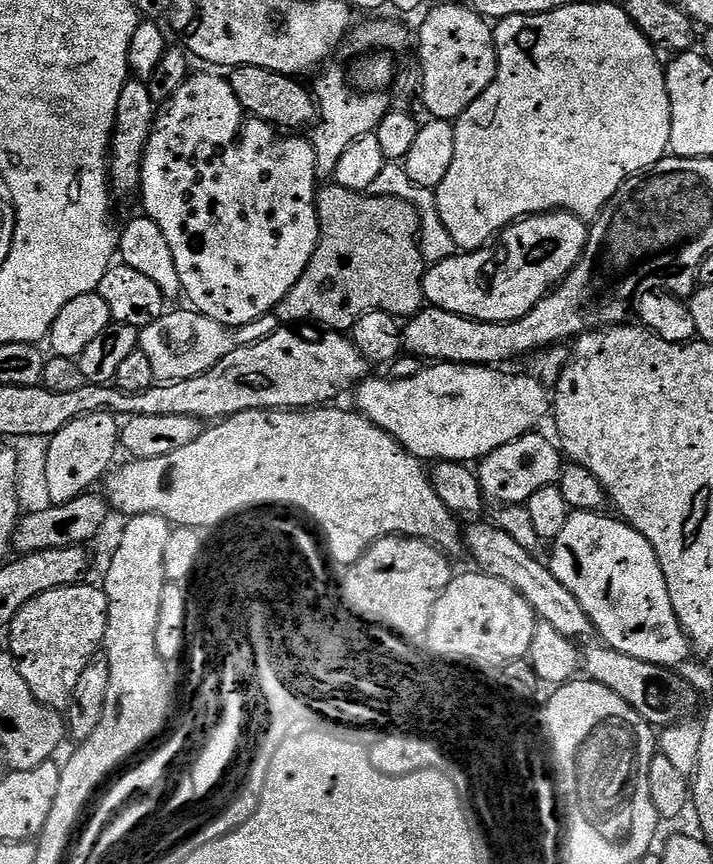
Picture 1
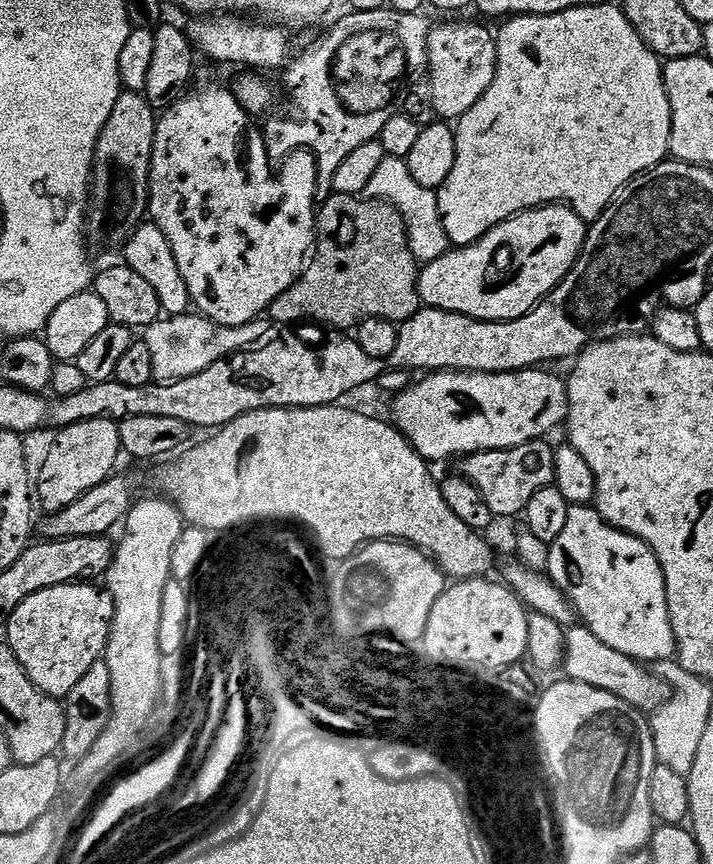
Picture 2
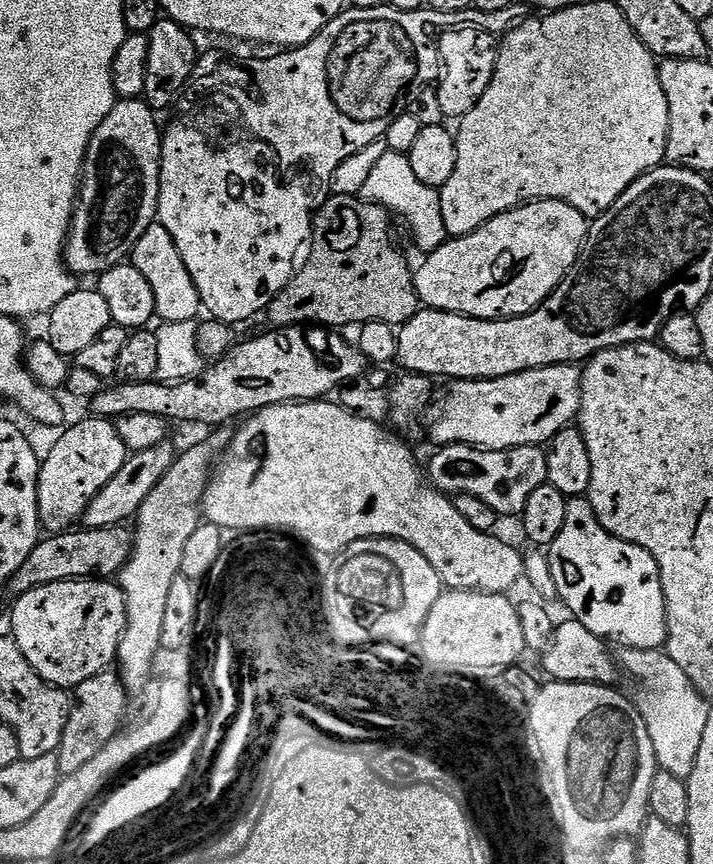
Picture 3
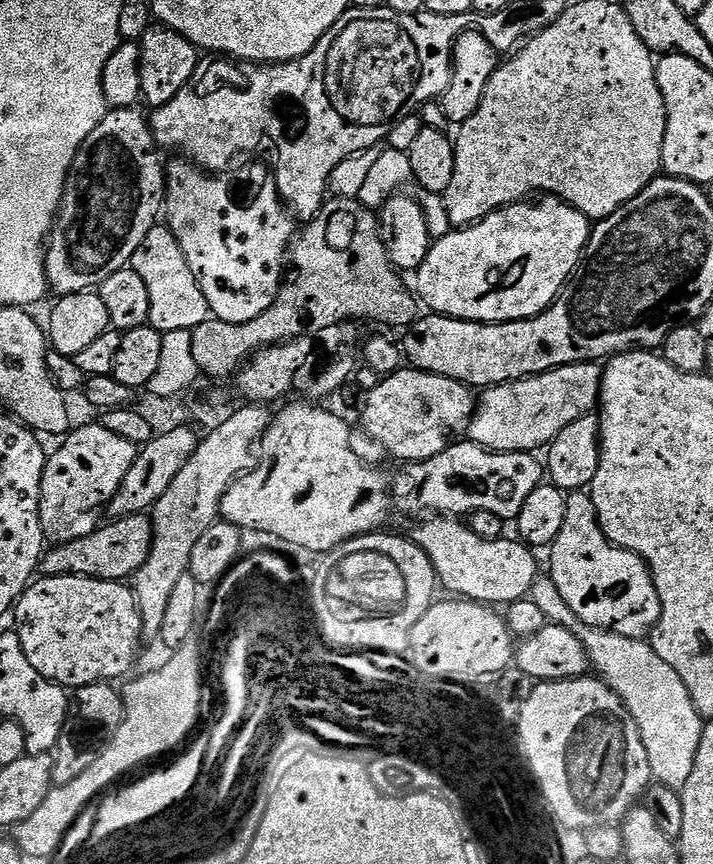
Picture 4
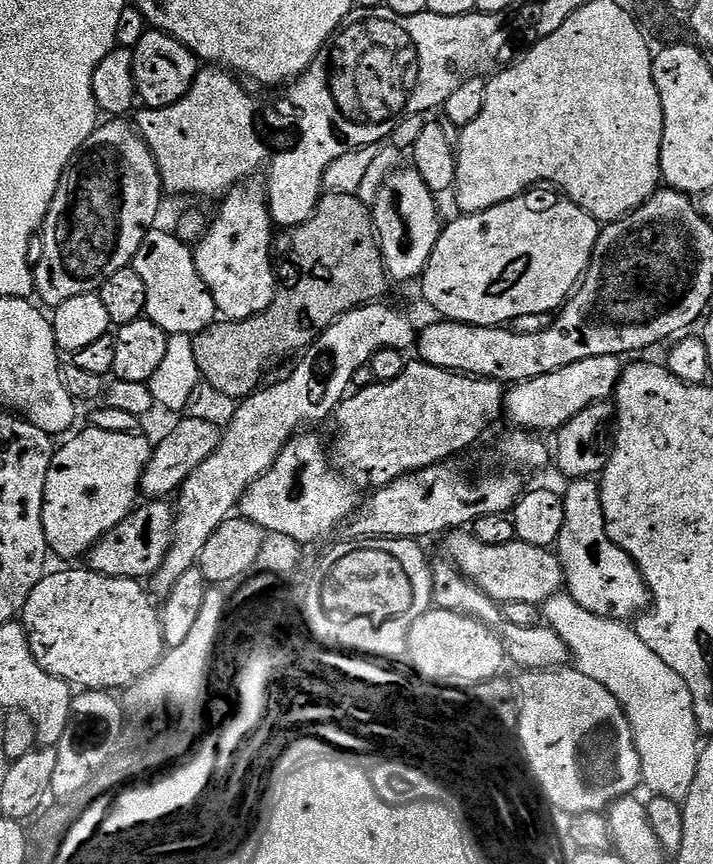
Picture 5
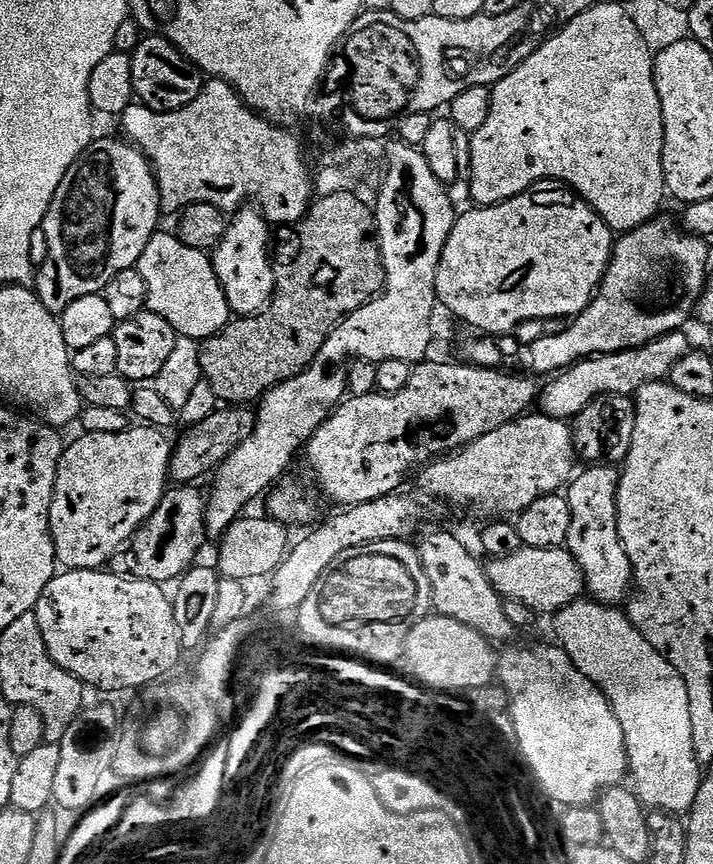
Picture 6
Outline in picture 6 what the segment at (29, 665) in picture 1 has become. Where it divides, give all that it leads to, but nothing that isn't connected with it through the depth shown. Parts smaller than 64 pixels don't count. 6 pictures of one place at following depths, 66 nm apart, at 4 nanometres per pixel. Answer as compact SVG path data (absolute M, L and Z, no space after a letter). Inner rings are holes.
M87 568L86 570L61 571L59 574L53 576L52 581L46 586L46 590L42 590L42 598L38 598L34 609L36 621L38 622L38 630L42 632L42 642L46 644L46 650L55 664L62 666L62 670L74 674L74 678L81 680L89 689L101 688L104 692L124 692L127 688L143 690L149 684L163 681L169 675L167 672L179 662L180 655L182 655L180 635L178 634L178 626L176 625L176 615L172 609L172 600L169 593L167 596L164 592L167 591L159 584L146 582L145 580L131 580L128 576L115 576L110 570Z

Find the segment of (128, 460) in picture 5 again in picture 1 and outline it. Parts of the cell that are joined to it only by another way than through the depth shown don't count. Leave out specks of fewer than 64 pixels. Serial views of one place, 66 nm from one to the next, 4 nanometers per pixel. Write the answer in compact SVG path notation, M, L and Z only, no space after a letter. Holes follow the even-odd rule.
M91 412L85 416L74 418L62 430L58 430L47 441L48 453L44 456L44 483L49 491L49 497L53 504L65 504L74 498L85 495L89 491L91 484L99 485L104 477L108 475L113 467L112 459L115 458L116 452L120 448L120 429L117 417L110 412Z

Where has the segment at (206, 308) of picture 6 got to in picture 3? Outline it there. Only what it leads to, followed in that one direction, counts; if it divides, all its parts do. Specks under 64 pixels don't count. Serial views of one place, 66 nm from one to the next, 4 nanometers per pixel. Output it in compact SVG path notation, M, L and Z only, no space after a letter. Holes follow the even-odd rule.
M159 222L151 224L146 234L138 238L130 263L140 271L142 278L146 278L146 282L150 282L150 290L154 290L157 317L165 325L170 322L196 320L201 315L202 305L198 286L194 286L194 278L190 278L190 270L186 270L186 262L182 262L182 254L178 254L174 238L170 238L168 231Z

